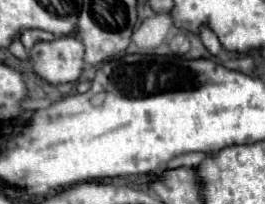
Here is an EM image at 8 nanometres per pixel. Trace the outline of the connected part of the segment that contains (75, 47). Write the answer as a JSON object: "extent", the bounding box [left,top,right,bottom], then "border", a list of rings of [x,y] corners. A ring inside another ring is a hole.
{"extent":[29,37,83,83],"border":[[[59,37],[49,43],[35,43],[29,51],[29,59],[33,63],[35,73],[47,83],[71,83],[77,81],[83,71],[83,43],[77,37]]]}

